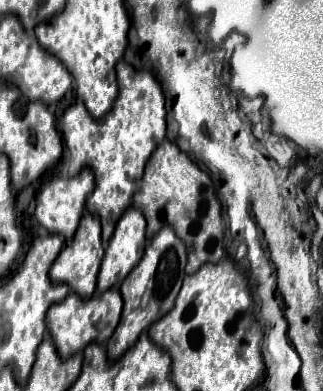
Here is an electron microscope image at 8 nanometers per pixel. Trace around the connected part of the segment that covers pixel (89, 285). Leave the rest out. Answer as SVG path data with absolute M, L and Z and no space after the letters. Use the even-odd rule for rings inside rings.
M85 212L73 240L69 244L65 244L65 248L57 256L55 264L51 266L49 276L57 284L69 284L69 288L73 292L79 292L79 296L83 296L83 298L93 296L95 288L97 288L97 272L99 272L99 266L101 266L101 258L103 258L103 244L101 244L99 218Z

